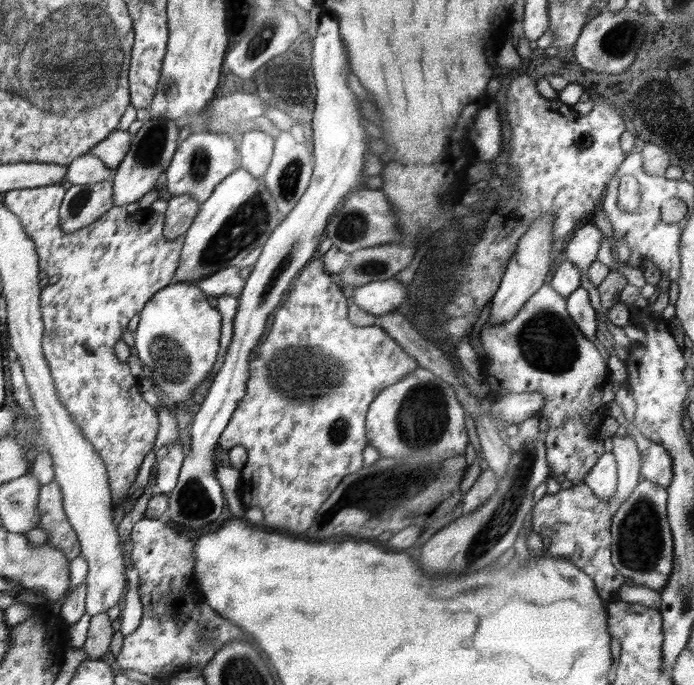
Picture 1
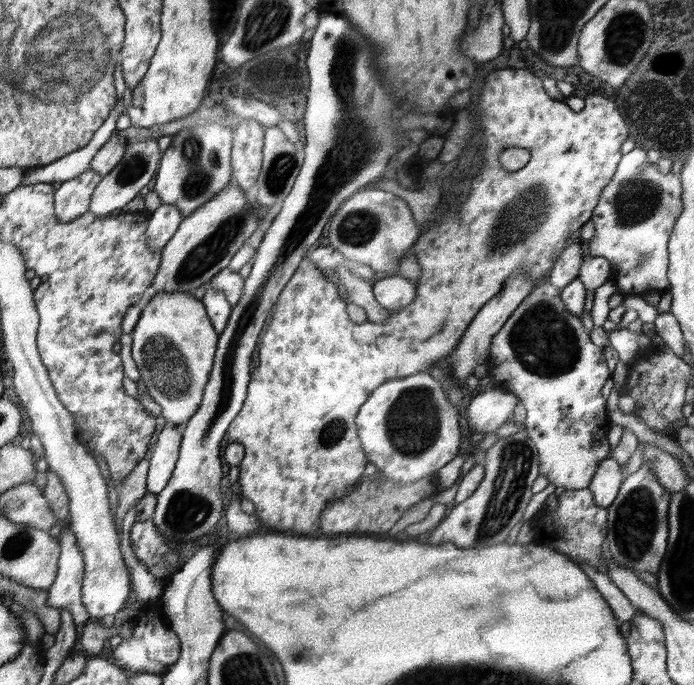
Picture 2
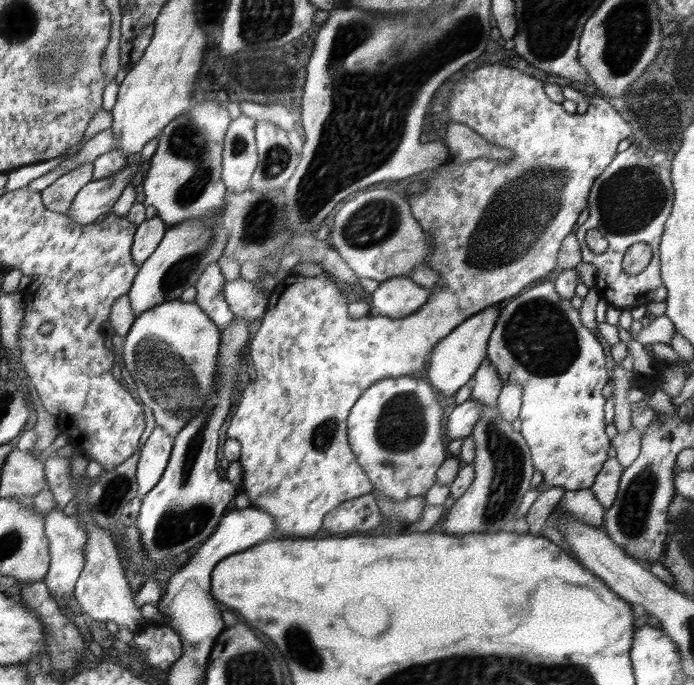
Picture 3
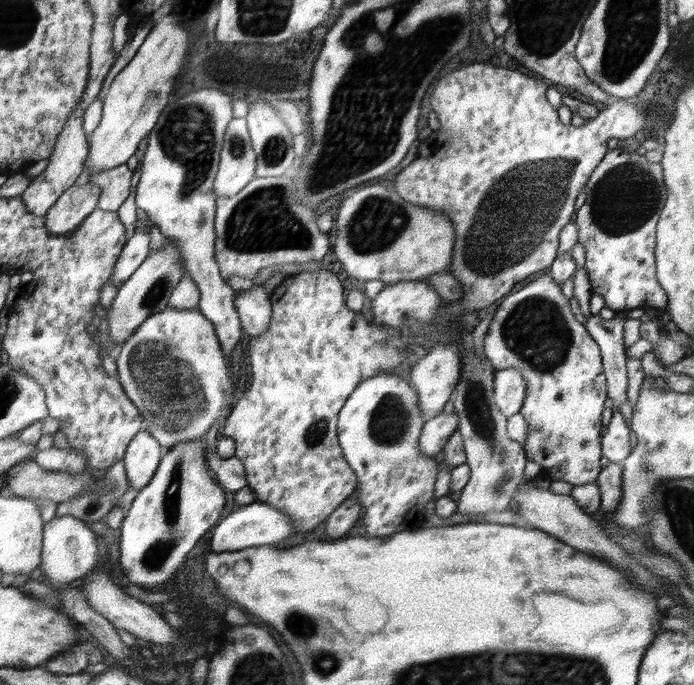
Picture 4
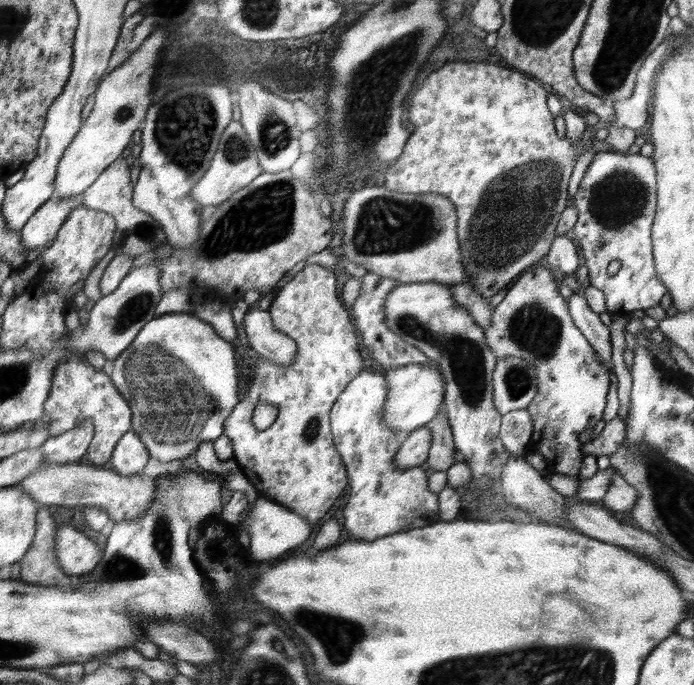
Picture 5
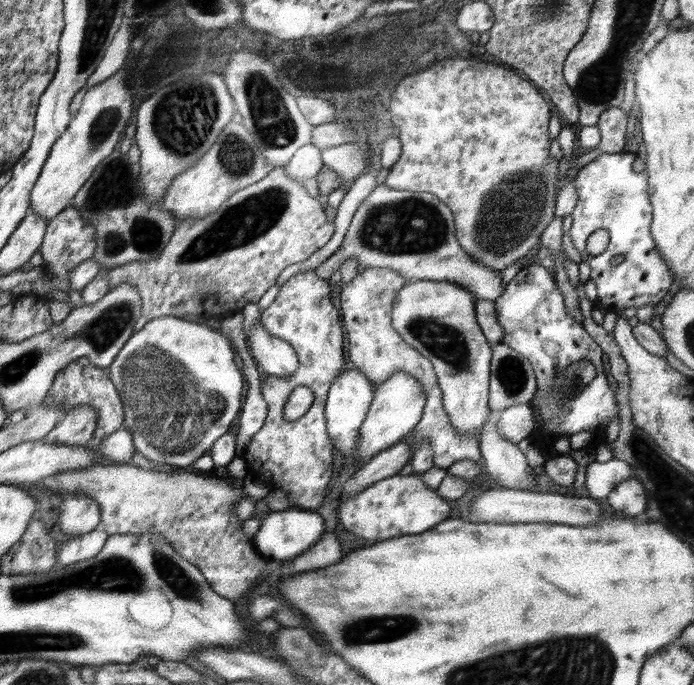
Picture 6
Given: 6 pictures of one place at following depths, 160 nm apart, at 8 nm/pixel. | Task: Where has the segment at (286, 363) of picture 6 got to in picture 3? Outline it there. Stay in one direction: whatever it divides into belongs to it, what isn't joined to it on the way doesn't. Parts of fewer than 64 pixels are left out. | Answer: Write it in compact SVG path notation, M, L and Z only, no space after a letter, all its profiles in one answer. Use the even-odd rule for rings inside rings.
M240 277L225 282L223 290L226 302L236 317L244 317L249 324L264 316L268 304L268 294L261 291L254 281L246 281Z

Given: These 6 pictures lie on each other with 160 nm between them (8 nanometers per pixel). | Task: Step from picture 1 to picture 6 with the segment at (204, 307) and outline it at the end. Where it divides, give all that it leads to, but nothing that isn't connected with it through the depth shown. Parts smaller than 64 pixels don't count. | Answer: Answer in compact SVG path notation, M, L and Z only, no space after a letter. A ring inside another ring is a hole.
M163 316L140 322L139 327L132 333L132 337L128 338L124 347L116 355L116 359L114 359L112 365L108 367L109 380L116 387L123 404L123 427L132 434L135 451L140 452L142 456L157 464L172 464L172 466L188 467L197 458L200 458L201 454L208 451L218 438L228 433L232 423L236 422L239 418L240 410L242 409L242 392L244 392L245 377L234 361L236 352L229 338L224 337L220 331L214 330L207 324L197 323L195 320L175 316Z

